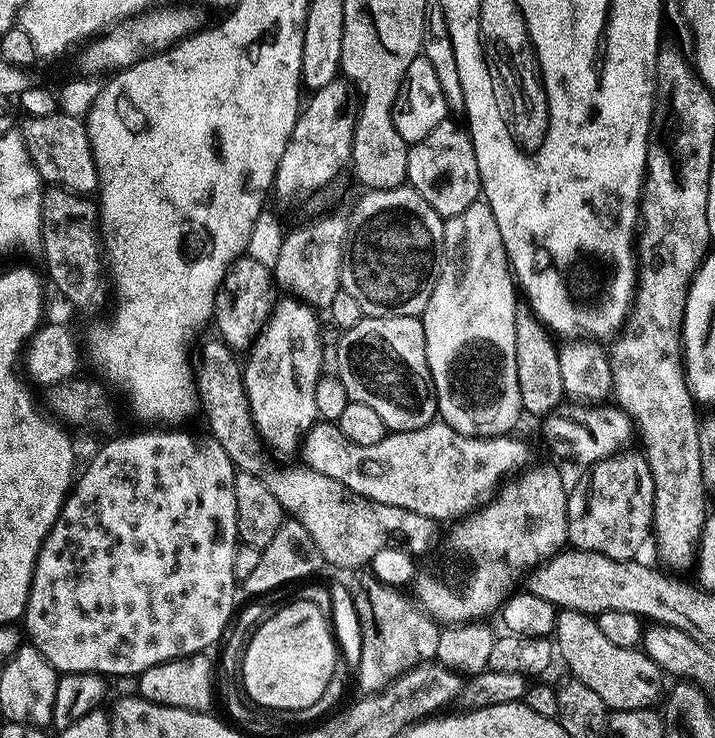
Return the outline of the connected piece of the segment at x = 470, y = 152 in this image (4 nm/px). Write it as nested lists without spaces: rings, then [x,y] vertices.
[[[445,118],[422,142],[411,145],[408,149],[407,183],[415,188],[434,210],[445,218],[462,214],[466,206],[481,199],[482,189],[478,174],[478,158],[474,154],[472,138],[467,127],[455,124],[452,118]]]

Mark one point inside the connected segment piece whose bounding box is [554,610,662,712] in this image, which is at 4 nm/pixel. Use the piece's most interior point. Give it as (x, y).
(625, 678)

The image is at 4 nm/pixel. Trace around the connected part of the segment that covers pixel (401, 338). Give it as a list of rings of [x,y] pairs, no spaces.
[[[365,316],[358,322],[358,326],[345,328],[339,335],[334,372],[340,377],[342,386],[346,386],[349,401],[370,406],[378,414],[378,418],[382,418],[385,429],[392,432],[418,430],[437,419],[436,388],[432,385],[426,358],[424,322],[420,316]]]

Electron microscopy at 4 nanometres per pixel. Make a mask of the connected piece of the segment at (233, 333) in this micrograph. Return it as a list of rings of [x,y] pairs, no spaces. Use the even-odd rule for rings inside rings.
[[[245,254],[233,262],[232,267],[224,274],[220,289],[216,291],[214,325],[216,324],[221,338],[225,340],[223,343],[232,350],[247,350],[252,347],[253,340],[260,333],[278,300],[273,269],[269,265],[267,268],[260,260],[251,260],[250,256]]]

